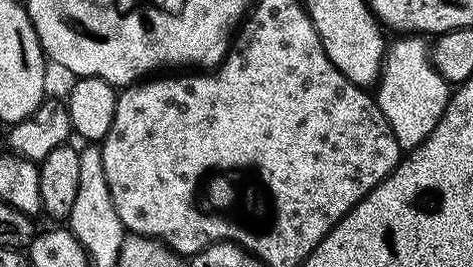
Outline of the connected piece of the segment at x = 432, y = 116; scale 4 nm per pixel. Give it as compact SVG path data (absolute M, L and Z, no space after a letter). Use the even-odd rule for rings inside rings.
M424 37L398 38L401 39L385 51L385 65L375 83L375 97L383 116L387 116L387 124L391 124L391 132L395 132L395 140L401 145L402 151L408 152L420 146L445 115L451 86L433 67L431 50Z

